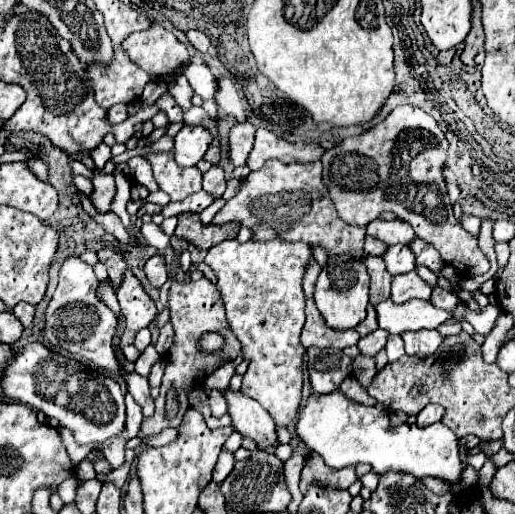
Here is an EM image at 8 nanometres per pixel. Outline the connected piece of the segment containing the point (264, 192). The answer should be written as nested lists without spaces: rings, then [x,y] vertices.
[[[270,160],[262,170],[250,172],[244,188],[226,202],[226,206],[214,216],[212,224],[238,222],[252,230],[252,240],[286,240],[286,242],[306,242],[308,246],[322,246],[328,256],[350,256],[362,258],[362,238],[364,228],[350,226],[342,222],[330,204],[326,186],[322,184],[322,162],[314,164],[282,164],[280,160]]]

